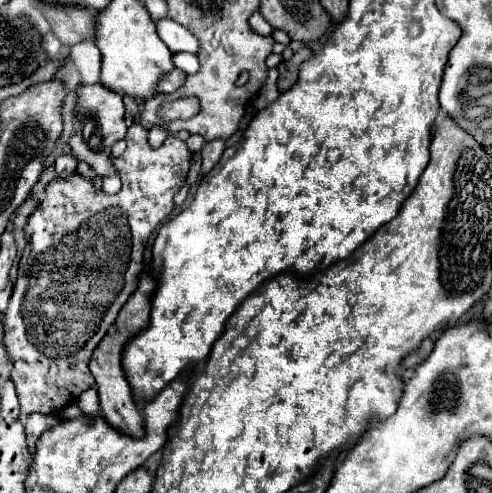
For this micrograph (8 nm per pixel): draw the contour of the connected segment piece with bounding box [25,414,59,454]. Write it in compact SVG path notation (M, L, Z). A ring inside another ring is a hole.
M31 414L27 418L27 424L25 424L25 430L27 430L27 444L29 444L29 452L35 454L35 442L39 440L39 436L43 432L47 432L47 428L55 426L59 422L57 416L43 416L43 414Z

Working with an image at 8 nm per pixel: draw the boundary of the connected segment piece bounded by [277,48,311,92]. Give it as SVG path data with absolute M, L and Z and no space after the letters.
M301 48L299 52L293 54L293 58L289 62L281 62L279 64L279 90L287 92L289 88L293 88L297 84L297 76L299 76L299 66L311 58L311 50L309 48Z

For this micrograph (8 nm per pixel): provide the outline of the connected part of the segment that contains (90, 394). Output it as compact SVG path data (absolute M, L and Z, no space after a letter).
M89 388L85 390L79 398L77 398L77 406L81 408L81 412L89 418L97 418L99 416L99 400L97 400L97 390Z

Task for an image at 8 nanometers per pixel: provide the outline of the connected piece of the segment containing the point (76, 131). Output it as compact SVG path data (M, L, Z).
M83 84L79 90L79 100L77 100L77 116L73 122L73 136L69 140L71 154L79 162L87 162L97 176L113 176L119 174L117 168L113 166L113 154L111 146L117 140L123 140L127 134L127 124L125 124L125 106L123 98L119 94L111 94L111 90L103 90L101 84Z

